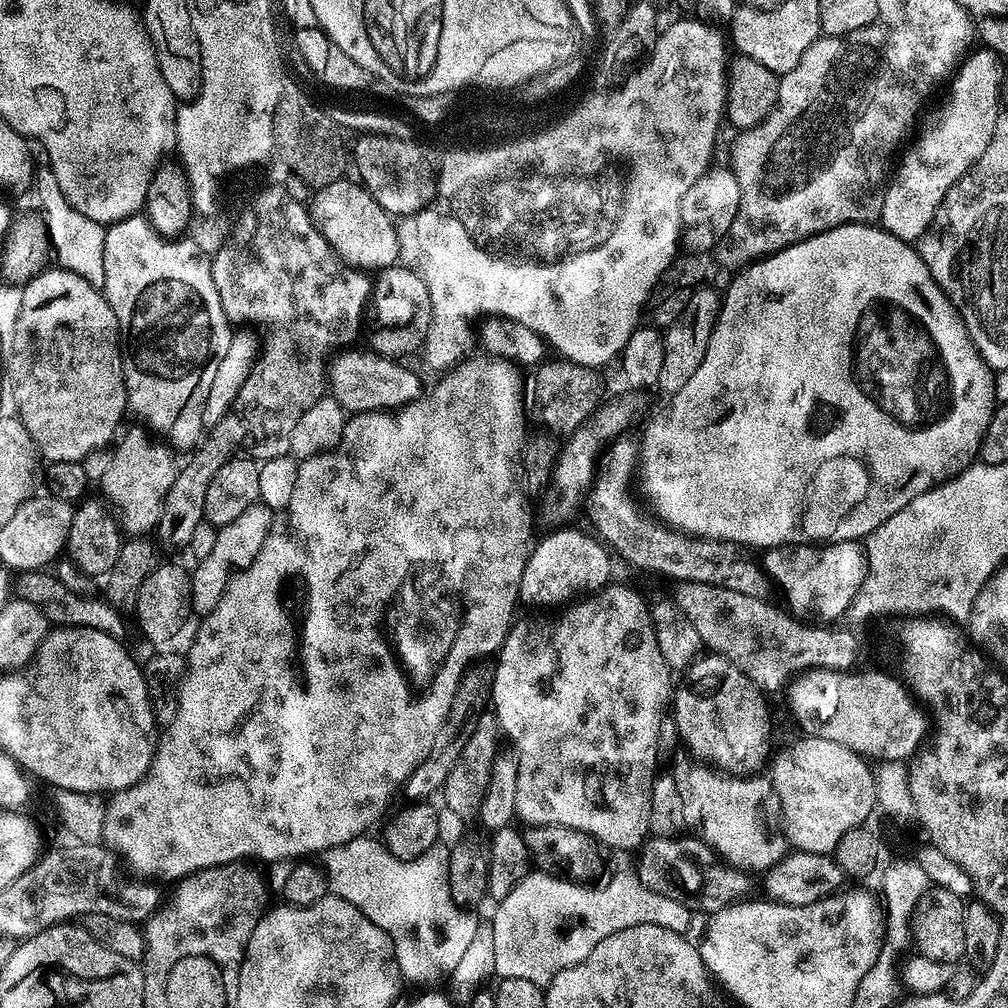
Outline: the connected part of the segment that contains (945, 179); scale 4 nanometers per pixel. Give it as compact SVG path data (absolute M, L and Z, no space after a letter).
M980 46L977 52L969 51L955 69L944 101L937 108L929 107L923 113L916 141L908 149L903 149L904 157L900 165L898 160L884 189L879 223L884 231L894 234L894 238L919 241L950 186L958 183L972 169L974 162L982 158L982 150L986 150L990 143L994 125L1002 111L1000 87L1004 84L1003 63L1005 61L1000 53L987 46Z

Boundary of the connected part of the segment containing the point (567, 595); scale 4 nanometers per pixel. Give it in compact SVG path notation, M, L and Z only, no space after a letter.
M560 528L541 540L539 537L533 543L526 570L522 570L520 604L533 604L540 608L536 610L552 610L557 606L567 606L577 598L595 594L613 579L612 560L613 553L595 535L587 536L576 528Z

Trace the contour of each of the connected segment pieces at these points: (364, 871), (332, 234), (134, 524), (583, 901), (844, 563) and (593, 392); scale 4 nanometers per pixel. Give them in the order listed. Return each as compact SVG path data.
M362 835L323 853L329 893L350 902L350 906L358 906L374 926L388 935L405 981L447 977L465 956L481 923L450 898L448 848L437 842L418 858L399 860L388 853L383 843L368 839Z
M355 179L348 182L330 182L330 186L315 189L310 200L310 211L318 230L343 257L345 263L361 270L383 270L393 267L399 261L396 260L400 256L400 236L396 233L397 221L389 216L386 210L382 210L382 206L374 202L374 198L365 190L364 185Z
M132 428L119 437L114 448L114 463L102 481L102 488L116 495L120 503L122 524L132 534L148 534L160 523L160 515L164 509L164 499L178 475L178 463L172 452L164 444L152 440L152 436L144 428Z
M620 868L605 884L600 884L597 888L591 888L590 885L588 882L577 882L539 870L529 871L522 882L518 882L518 886L514 886L510 894L506 894L506 898L498 901L495 905L496 913L490 917L494 932L495 975L506 980L525 980L546 986L562 970L573 968L587 958L590 950L594 950L594 946L598 946L602 938L610 938L610 934L618 934L618 930L626 930L626 926L653 924L684 934L692 924L692 912L683 899L647 889L635 871L627 872Z
M842 540L839 544L825 543L823 546L812 542L789 544L767 549L763 556L762 568L767 579L784 591L783 603L787 611L812 622L839 621L836 619L847 613L854 594L858 594L868 576L868 559L864 557L863 547L851 540Z
M571 362L548 363L541 363L529 375L533 376L529 380L527 377L523 381L524 394L522 401L524 403L524 411L531 423L533 420L534 423L541 424L544 427L541 429L547 430L557 437L567 438L583 426L597 408L601 407L601 373L595 368L587 368L581 364Z

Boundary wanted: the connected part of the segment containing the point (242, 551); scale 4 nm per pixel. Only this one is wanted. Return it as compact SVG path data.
M252 504L241 517L236 518L226 526L219 528L217 541L211 553L199 560L196 569L190 572L192 577L192 611L196 614L207 614L218 606L222 594L234 575L234 570L249 568L258 558L258 552L266 542L274 523L274 513L265 504Z

